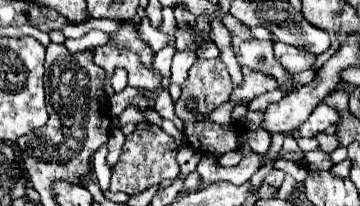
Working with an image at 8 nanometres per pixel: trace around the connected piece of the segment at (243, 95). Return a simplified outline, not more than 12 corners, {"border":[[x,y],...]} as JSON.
{"border":[[242,67],[244,83],[232,101],[250,103],[276,89],[276,79]]}

